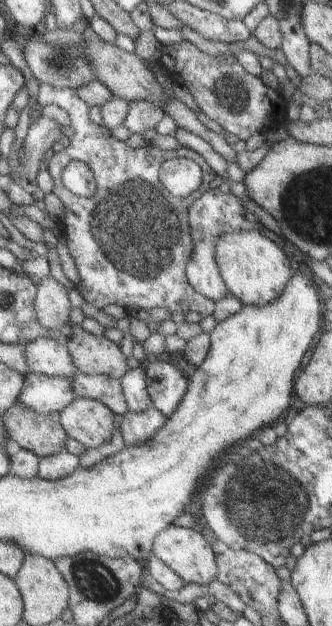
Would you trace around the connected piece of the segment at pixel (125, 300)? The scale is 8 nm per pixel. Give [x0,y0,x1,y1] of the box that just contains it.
[35,84,216,318]

